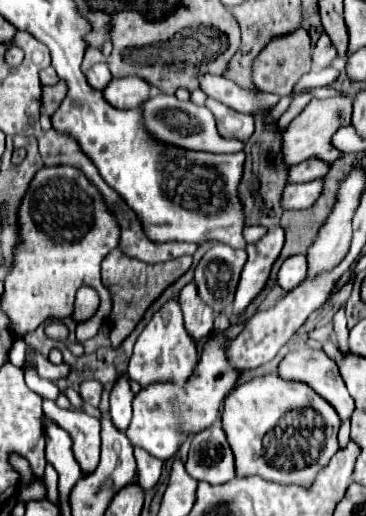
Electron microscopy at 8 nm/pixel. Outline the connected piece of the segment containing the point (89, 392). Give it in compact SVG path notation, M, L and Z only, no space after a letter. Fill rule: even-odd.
M85 379L81 383L81 389L79 389L83 401L87 405L93 405L93 407L99 407L99 401L101 401L101 393L103 393L103 383L97 381L97 379Z

